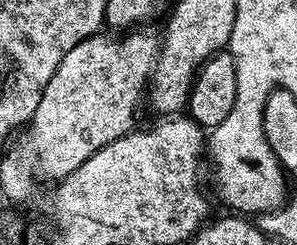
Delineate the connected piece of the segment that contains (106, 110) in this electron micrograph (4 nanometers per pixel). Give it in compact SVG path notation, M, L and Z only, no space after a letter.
M145 31L109 35L113 37L94 35L83 39L83 43L71 47L71 51L67 51L67 55L63 57L63 63L55 67L55 75L51 75L51 83L43 87L43 99L39 99L39 107L35 107L35 115L27 126L33 157L47 176L60 179L71 175L71 171L83 167L83 163L87 163L87 159L91 159L95 151L107 147L107 143L115 143L115 139L134 132L138 124L137 112L141 109L141 101L143 105L146 100L149 78L157 66L159 52L158 34L141 32Z

